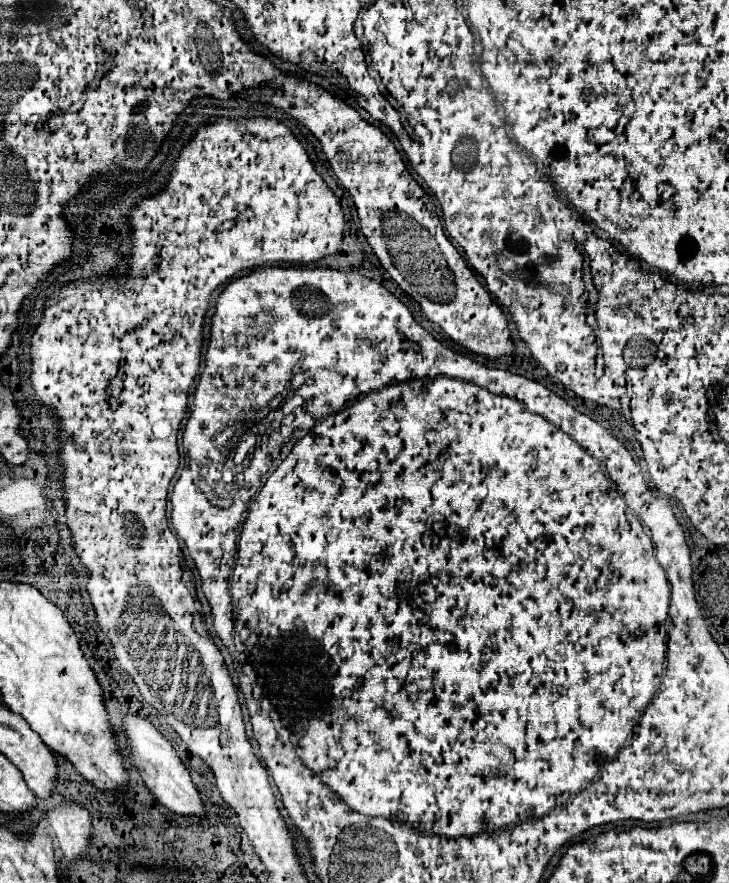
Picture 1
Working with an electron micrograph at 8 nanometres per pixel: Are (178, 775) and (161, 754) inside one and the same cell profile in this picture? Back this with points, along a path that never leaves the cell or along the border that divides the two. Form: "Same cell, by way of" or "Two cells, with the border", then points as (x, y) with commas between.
Same cell, by way of (172, 765)

